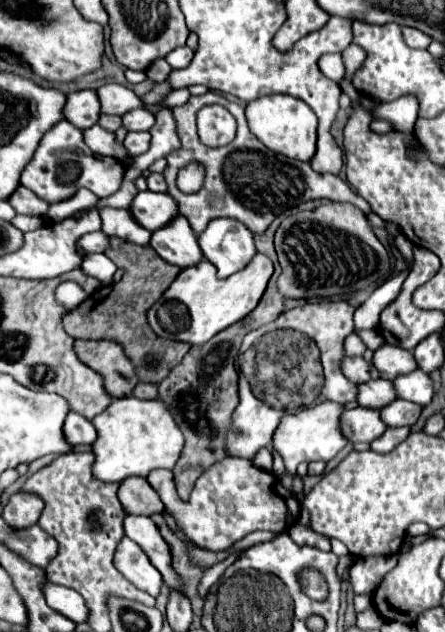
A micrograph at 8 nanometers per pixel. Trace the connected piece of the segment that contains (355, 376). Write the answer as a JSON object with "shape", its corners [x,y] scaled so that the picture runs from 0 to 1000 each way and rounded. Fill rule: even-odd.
{"shape":[[[775,566],[771,570],[771,592],[793,604],[829,604],[838,598],[852,598],[852,589],[820,573],[820,566]]]}

